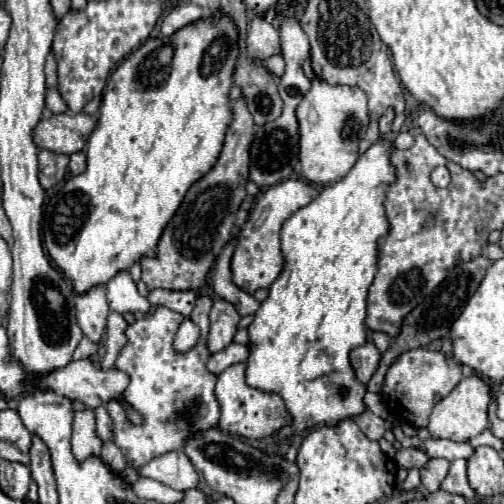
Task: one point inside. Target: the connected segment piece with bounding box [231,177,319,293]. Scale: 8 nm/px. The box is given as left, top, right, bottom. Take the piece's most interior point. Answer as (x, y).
(257, 261)

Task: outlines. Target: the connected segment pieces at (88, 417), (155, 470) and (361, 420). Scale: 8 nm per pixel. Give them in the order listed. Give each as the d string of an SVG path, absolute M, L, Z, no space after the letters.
M91 409L77 411L73 421L73 455L83 461L89 455L99 455L101 439L95 433L95 413Z
M181 449L155 457L153 461L149 461L141 469L137 469L137 473L141 477L155 479L167 487L177 489L177 491L197 487L197 483L199 483L197 469L191 465L189 457Z
M365 411L363 415L359 415L357 419L357 425L359 425L359 429L371 439L371 441L379 441L381 437L383 437L383 433L385 433L385 421L381 419L381 417L377 417L377 415L373 415L371 411Z

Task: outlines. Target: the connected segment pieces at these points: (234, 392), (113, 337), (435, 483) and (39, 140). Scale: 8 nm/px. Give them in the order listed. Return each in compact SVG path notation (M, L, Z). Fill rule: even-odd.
M245 363L231 365L217 377L215 397L221 407L221 419L219 419L217 427L231 435L237 435L237 437L263 439L263 437L273 435L279 427L283 427L289 421L283 399L279 395L253 389L245 383Z
M111 313L109 315L109 321L107 321L107 341L105 341L107 353L101 359L101 369L111 369L115 365L115 357L119 357L123 345L127 343L127 335L125 335L127 325L129 323L123 319L123 315L119 315L119 313Z
M429 459L427 465L421 469L421 483L427 491L437 491L441 481L445 479L449 471L449 461L447 459Z
M61 113L51 119L41 119L33 129L33 141L39 149L73 155L81 151L95 127L95 121L85 113Z

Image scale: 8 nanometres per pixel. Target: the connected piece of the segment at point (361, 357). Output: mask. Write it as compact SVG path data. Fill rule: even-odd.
M365 343L361 347L355 347L351 351L351 365L355 369L355 375L357 379L367 385L369 379L373 377L375 369L379 367L379 361L381 361L381 353L377 351L377 347L373 343Z

